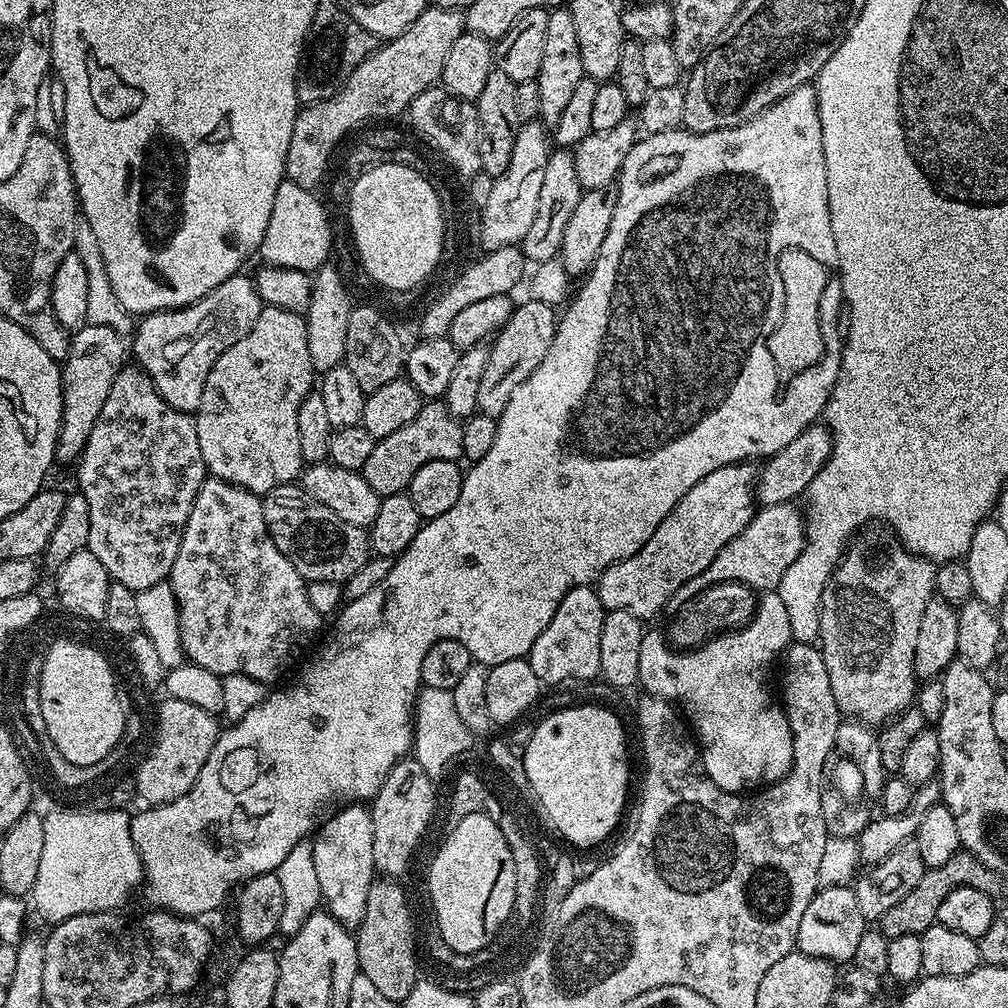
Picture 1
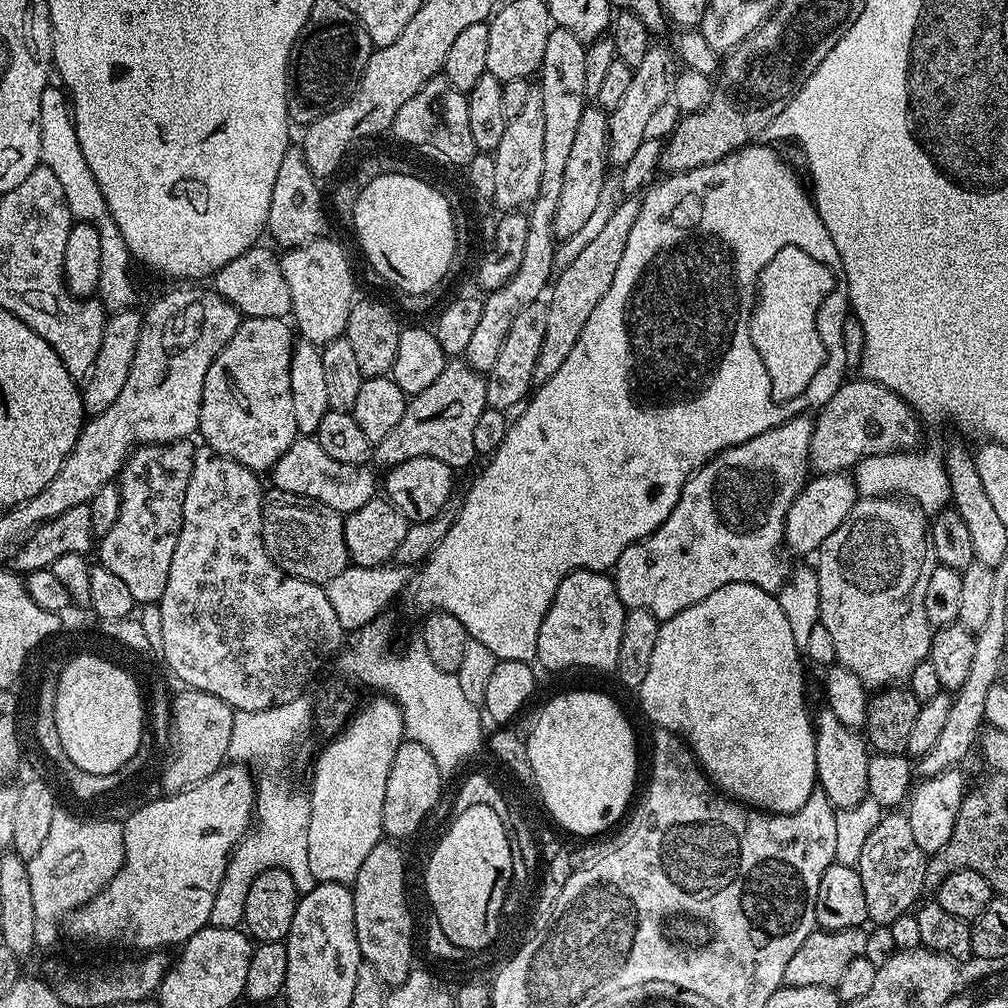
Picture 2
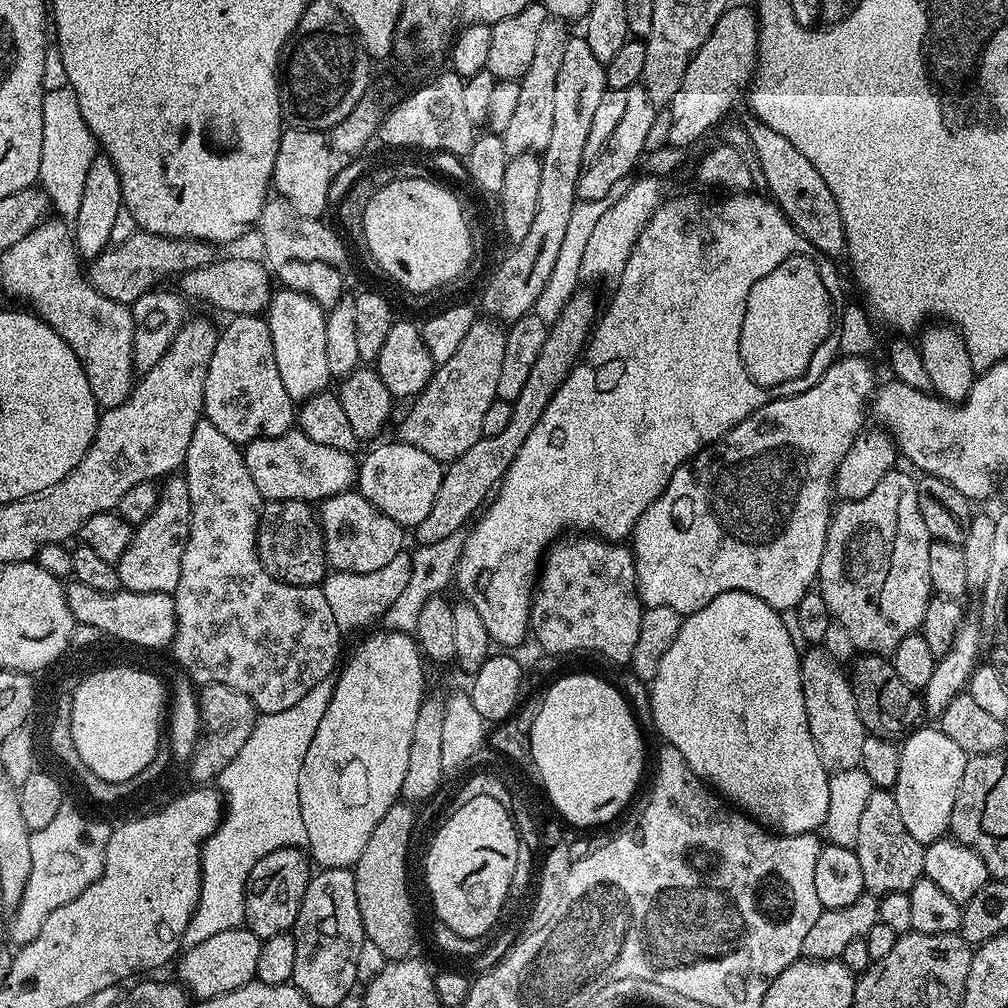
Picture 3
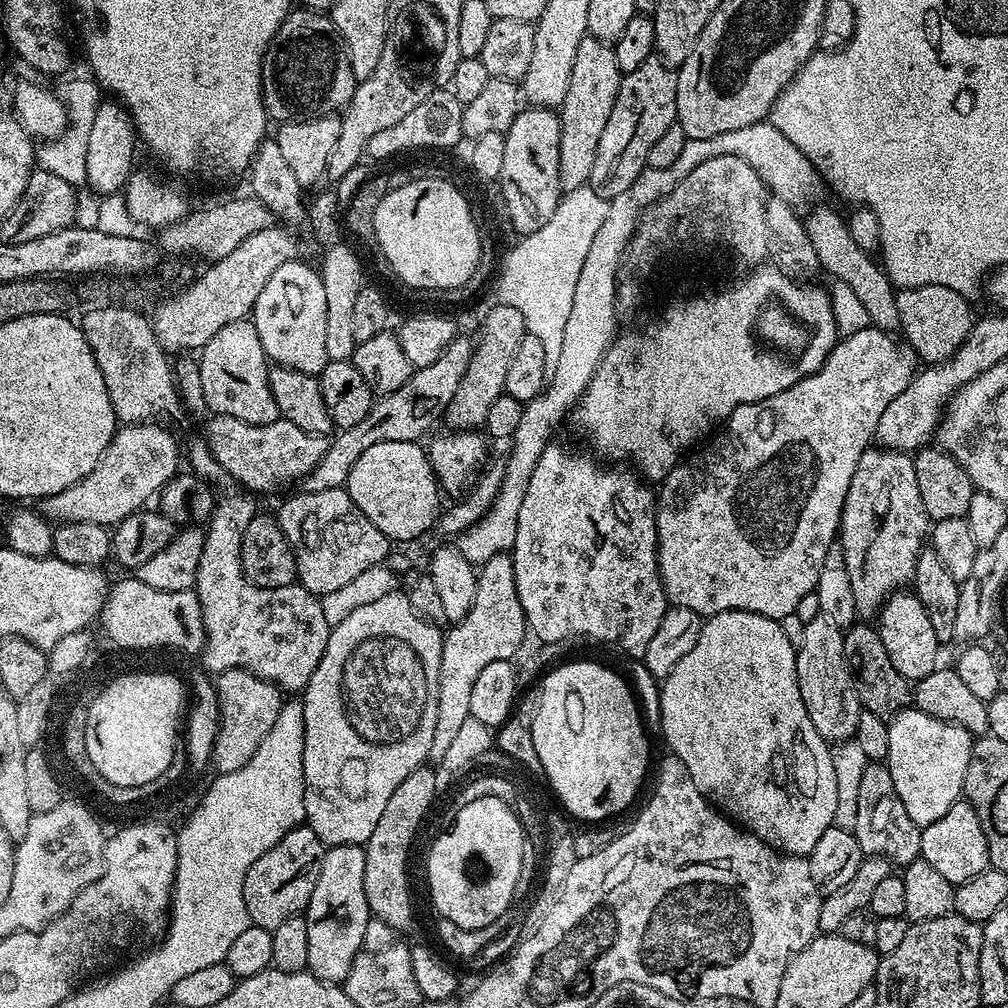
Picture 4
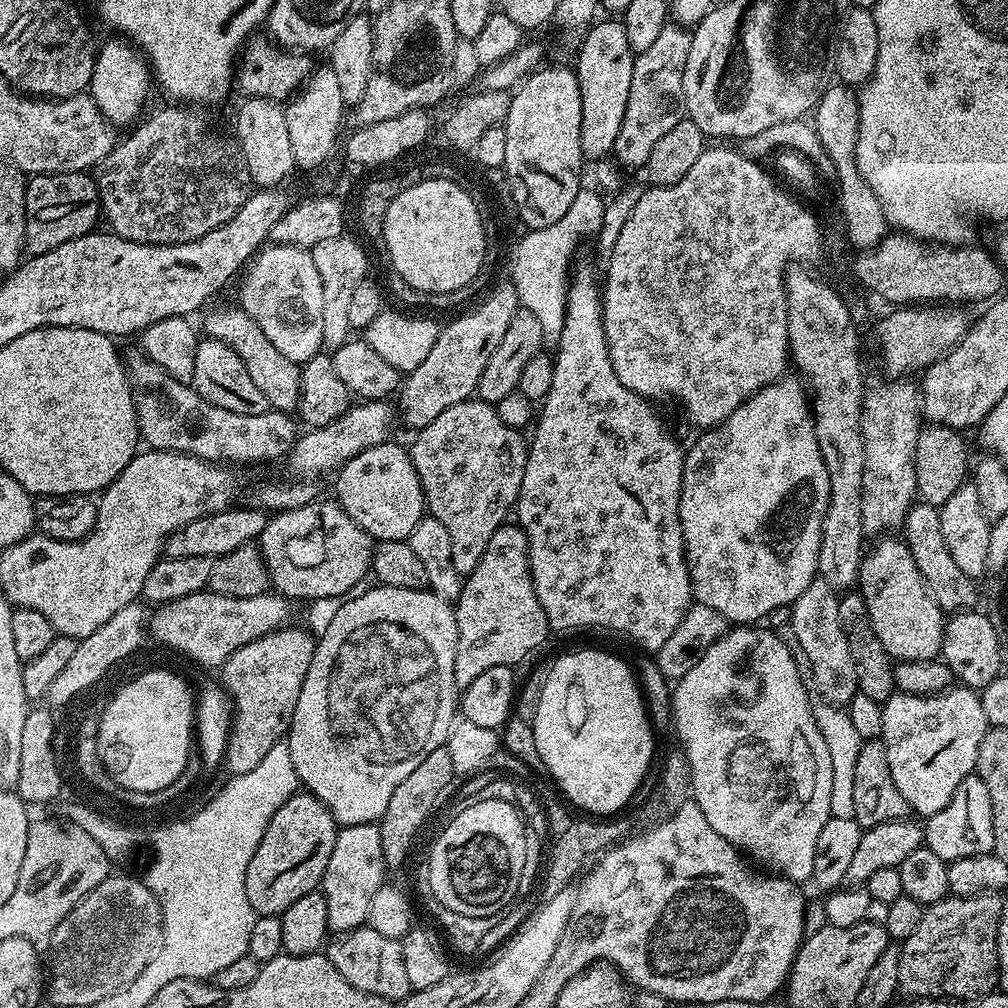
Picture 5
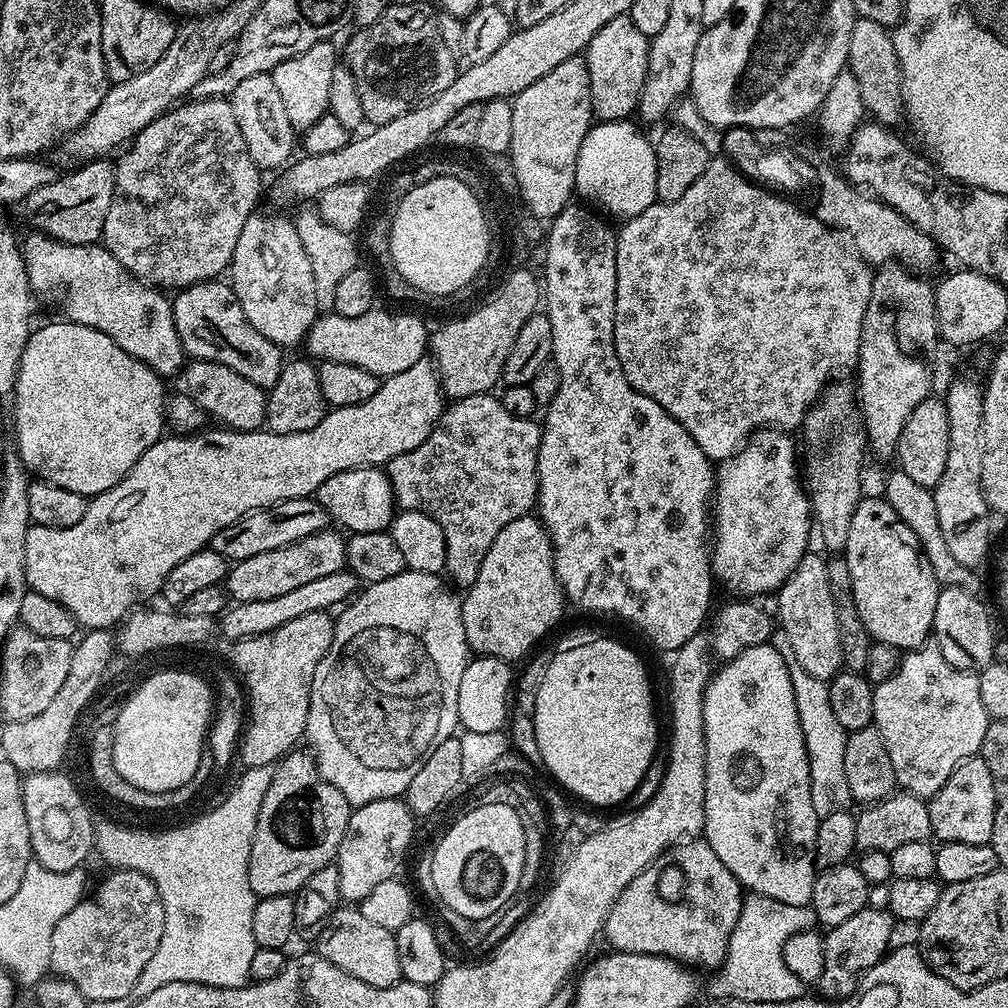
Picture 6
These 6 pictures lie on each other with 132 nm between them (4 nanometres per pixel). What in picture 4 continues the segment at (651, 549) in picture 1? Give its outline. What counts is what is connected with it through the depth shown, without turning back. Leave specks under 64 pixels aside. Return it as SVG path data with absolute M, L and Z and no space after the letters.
M873 326L858 330L858 334L843 337L832 348L831 354L817 372L809 376L801 375L800 381L784 392L753 404L738 406L719 429L720 437L713 444L706 445L697 456L689 455L681 459L679 464L671 468L659 485L656 497L656 561L660 567L664 592L673 605L686 606L686 610L694 610L701 618L730 610L746 610L757 612L771 620L781 620L793 615L797 611L796 607L807 596L809 599L815 593L818 570L822 570L826 554L834 547L840 530L840 515L844 509L846 494L850 490L850 482L854 478L854 470L859 465L864 451L875 441L878 421L882 418L886 406L890 406L890 402L894 402L894 398L898 398L898 394L902 394L902 390L910 386L912 377L918 372L915 350L899 339L896 341L896 338L893 333Z

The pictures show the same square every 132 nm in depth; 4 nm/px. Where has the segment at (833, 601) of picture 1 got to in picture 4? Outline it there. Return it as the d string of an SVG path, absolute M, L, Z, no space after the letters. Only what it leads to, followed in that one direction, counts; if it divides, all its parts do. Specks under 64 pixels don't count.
M869 446L854 470L840 515L838 546L850 573L857 617L875 617L889 596L911 585L916 577L918 554L925 547L930 521L918 494L912 461L909 453Z

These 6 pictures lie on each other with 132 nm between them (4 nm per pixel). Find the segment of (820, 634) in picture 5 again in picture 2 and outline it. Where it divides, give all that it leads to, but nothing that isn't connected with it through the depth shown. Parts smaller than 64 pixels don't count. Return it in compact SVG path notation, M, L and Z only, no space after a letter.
M821 710L815 713L816 729L816 779L819 791L826 794L833 808L853 808L858 802L868 799L866 786L866 766L870 755L869 745L859 731L850 726L842 726L833 712Z

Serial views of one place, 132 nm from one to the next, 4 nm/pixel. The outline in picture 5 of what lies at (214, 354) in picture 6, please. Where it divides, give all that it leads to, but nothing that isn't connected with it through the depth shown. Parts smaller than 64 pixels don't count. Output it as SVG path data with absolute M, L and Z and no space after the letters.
M233 306L233 308L216 308L213 312L205 311L204 332L205 337L226 342L242 358L242 366L250 374L250 379L254 381L254 386L258 386L268 403L269 409L277 412L295 413L300 406L300 370L301 365L290 362L286 354L281 354L266 334L262 334L262 329L258 327L258 322L250 318L243 308Z

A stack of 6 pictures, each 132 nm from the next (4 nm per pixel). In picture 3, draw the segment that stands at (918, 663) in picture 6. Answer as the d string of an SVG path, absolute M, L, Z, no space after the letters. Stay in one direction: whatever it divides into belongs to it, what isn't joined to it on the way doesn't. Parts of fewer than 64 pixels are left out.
M917 727L903 737L894 795L902 822L906 830L910 830L910 838L927 846L949 831L948 823L954 810L954 798L958 794L958 782L962 782L962 770L966 770L969 755L962 750L962 746L946 738L939 727L924 727Z

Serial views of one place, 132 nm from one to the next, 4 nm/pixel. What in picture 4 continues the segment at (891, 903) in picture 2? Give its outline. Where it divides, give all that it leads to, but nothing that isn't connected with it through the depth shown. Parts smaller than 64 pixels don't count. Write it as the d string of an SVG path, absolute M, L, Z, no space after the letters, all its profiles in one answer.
M869 762L862 774L862 783L858 790L858 818L851 831L856 834L856 841L865 856L881 856L893 866L903 866L920 859L921 825L906 814L906 806L902 806L902 798L898 798L898 790L894 790L894 778L890 778L887 763Z

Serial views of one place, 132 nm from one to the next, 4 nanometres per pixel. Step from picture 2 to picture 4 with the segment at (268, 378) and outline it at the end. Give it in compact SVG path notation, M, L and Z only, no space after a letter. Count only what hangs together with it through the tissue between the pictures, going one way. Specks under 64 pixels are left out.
M245 318L230 322L230 326L222 326L222 330L218 330L218 334L214 334L214 338L210 338L210 342L206 342L206 346L199 349L198 361L201 368L202 394L206 398L208 408L215 415L229 416L247 424L269 424L281 419L278 406L270 394L270 361L264 353L262 338L258 338L258 330L252 325L251 319Z

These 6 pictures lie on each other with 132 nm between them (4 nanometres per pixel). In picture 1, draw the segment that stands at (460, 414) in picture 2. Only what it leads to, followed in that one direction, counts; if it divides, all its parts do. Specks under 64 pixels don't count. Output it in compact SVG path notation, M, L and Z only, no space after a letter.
M432 398L421 403L414 422L406 422L402 430L394 430L394 434L386 434L386 438L376 441L374 451L370 453L362 471L366 482L370 482L370 486L374 486L374 490L383 498L404 492L414 474L418 474L426 462L459 461L463 454L461 421L450 414L443 402Z

